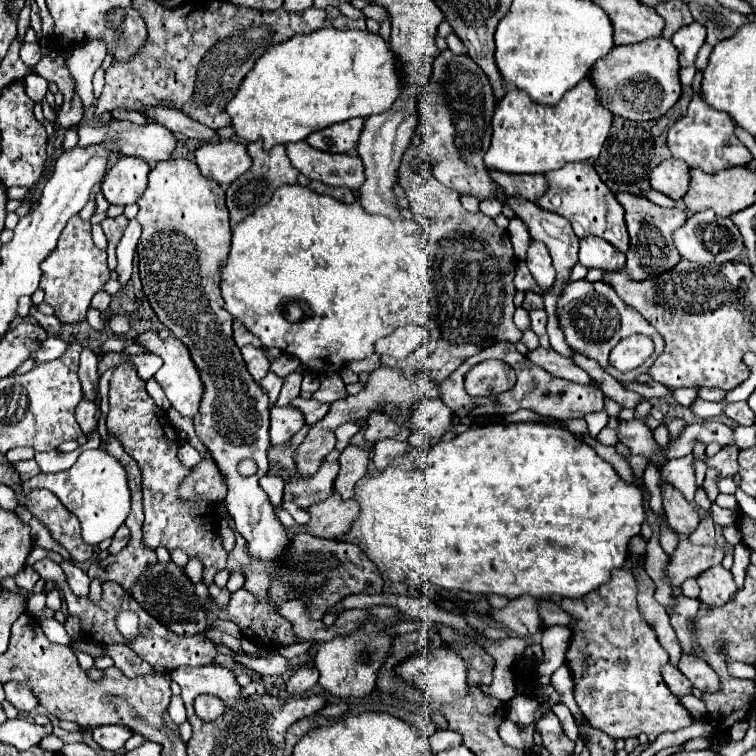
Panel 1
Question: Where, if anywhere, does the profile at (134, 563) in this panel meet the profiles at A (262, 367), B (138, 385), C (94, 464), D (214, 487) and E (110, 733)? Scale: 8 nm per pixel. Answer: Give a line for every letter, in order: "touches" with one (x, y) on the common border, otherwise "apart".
A: apart
B: touches (141, 488)
C: touches (127, 479)
D: apart
E: apart

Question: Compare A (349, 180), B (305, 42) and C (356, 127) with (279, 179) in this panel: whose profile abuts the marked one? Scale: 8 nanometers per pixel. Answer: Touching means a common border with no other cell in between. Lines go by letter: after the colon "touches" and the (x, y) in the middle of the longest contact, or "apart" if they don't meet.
A: touches (290, 161)
B: touches (264, 144)
C: apart

